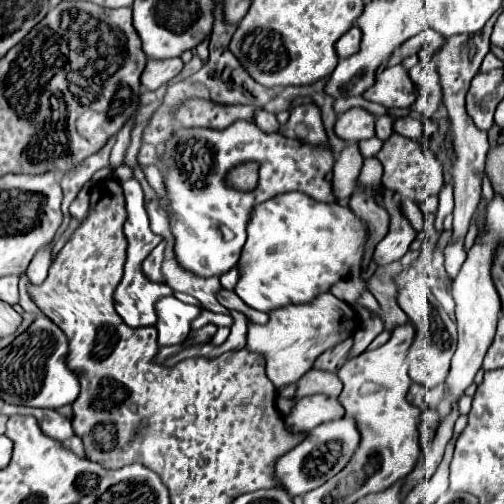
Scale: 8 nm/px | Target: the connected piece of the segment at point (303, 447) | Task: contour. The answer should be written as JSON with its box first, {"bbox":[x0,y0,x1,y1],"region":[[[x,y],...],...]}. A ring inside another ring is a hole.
{"bbox":[274,418,360,496],"region":[[[340,418],[340,420],[324,422],[314,430],[310,430],[308,436],[296,448],[292,448],[288,454],[278,458],[278,462],[274,464],[274,478],[286,488],[290,496],[302,496],[322,486],[332,476],[336,476],[348,464],[358,442],[360,442],[360,434],[356,430],[354,420]]]}

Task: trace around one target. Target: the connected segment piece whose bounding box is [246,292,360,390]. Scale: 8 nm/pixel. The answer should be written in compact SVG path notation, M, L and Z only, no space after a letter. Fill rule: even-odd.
M326 292L314 298L312 304L284 306L282 312L270 312L270 320L264 328L248 328L246 348L264 356L266 374L276 390L280 390L286 384L296 384L322 352L352 336L359 326L360 320L353 307Z

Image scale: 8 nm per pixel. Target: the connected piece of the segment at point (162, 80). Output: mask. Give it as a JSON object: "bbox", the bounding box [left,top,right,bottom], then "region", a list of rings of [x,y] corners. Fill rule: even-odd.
{"bbox":[142,58,182,90],"region":[[[166,58],[166,60],[148,60],[144,72],[142,72],[142,84],[148,90],[156,90],[162,84],[168,84],[180,70],[182,70],[180,58]]]}

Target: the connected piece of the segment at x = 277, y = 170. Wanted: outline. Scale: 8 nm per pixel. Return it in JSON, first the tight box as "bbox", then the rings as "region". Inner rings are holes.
{"bbox":[162,122,336,276],"region":[[[234,122],[226,130],[210,130],[210,128],[180,128],[166,144],[162,154],[162,164],[166,170],[166,188],[168,188],[168,202],[172,210],[172,232],[176,236],[176,258],[178,262],[198,274],[198,276],[222,276],[226,270],[232,270],[240,258],[240,250],[246,242],[246,226],[250,222],[250,210],[258,206],[258,202],[266,202],[272,196],[282,192],[304,192],[310,194],[318,202],[334,202],[336,196],[332,194],[332,184],[326,176],[332,172],[334,156],[330,150],[312,148],[300,140],[286,138],[282,134],[266,134],[252,122]],[[241,162],[260,162],[260,180],[254,192],[236,192],[224,184],[226,170]]]}

